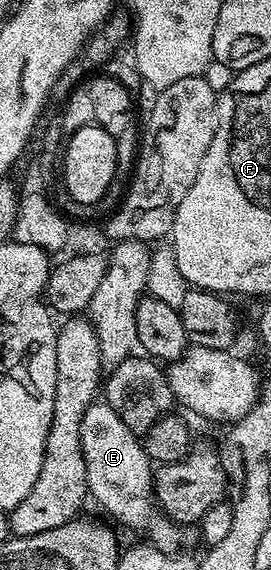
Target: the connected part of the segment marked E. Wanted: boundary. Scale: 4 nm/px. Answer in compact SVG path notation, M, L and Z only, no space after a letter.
M96 401L85 409L85 417L81 421L81 449L85 457L87 470L87 489L92 500L96 499L115 519L120 519L127 527L135 531L144 531L146 538L154 546L164 549L174 548L174 543L183 539L184 528L178 523L172 523L166 515L157 510L157 500L153 494L153 464L147 457L140 436L135 435L121 417L106 401Z

